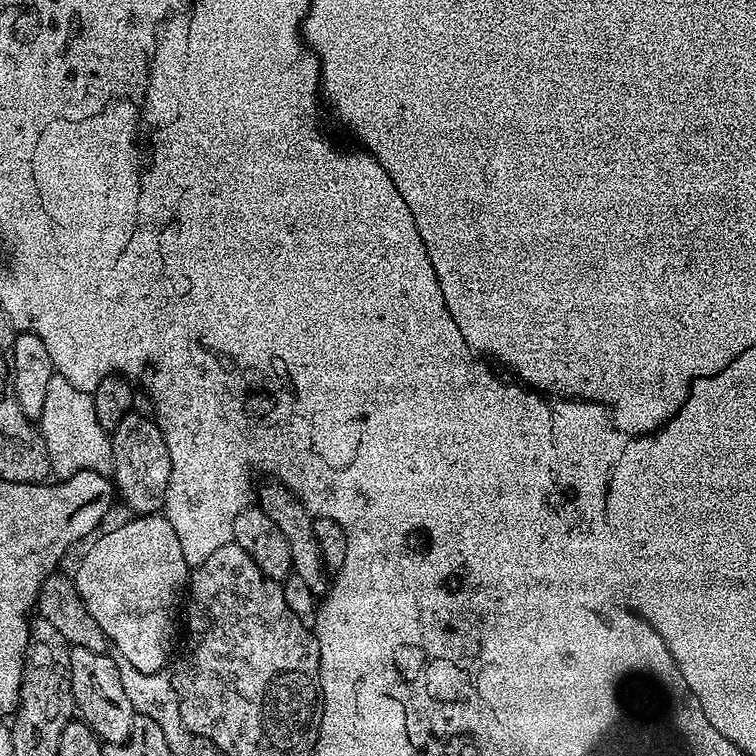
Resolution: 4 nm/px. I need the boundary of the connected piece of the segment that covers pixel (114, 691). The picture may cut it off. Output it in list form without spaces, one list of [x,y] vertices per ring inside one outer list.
[[[72,648],[70,686],[79,719],[83,720],[104,744],[124,744],[131,738],[132,727],[138,714],[133,710],[130,698],[126,698],[126,690],[122,690],[118,663],[108,652]]]

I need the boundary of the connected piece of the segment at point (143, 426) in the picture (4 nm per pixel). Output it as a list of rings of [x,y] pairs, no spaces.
[[[133,410],[124,415],[118,426],[111,429],[112,470],[111,479],[119,499],[129,508],[129,513],[141,516],[151,516],[159,513],[165,507],[168,498],[168,483],[170,482],[170,450],[166,450],[166,438],[162,438],[162,430],[156,425],[155,419],[139,416],[139,411]]]

